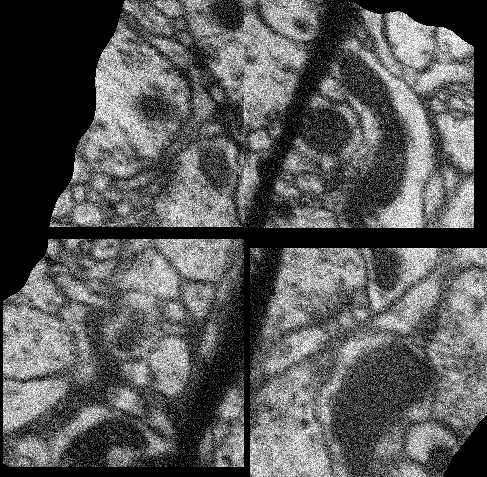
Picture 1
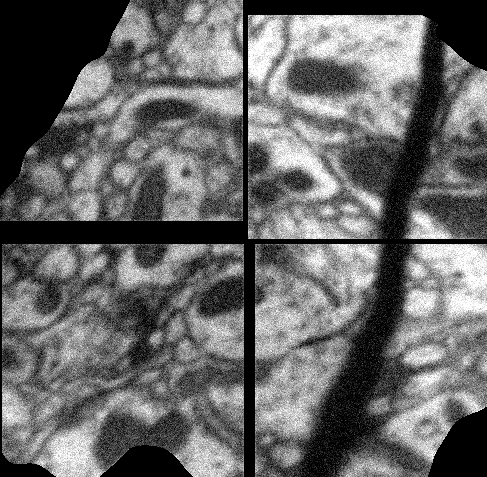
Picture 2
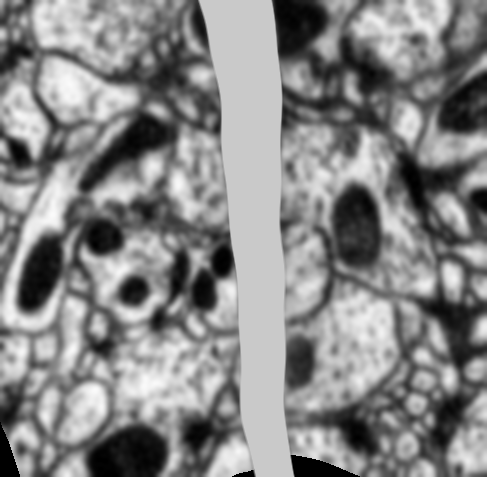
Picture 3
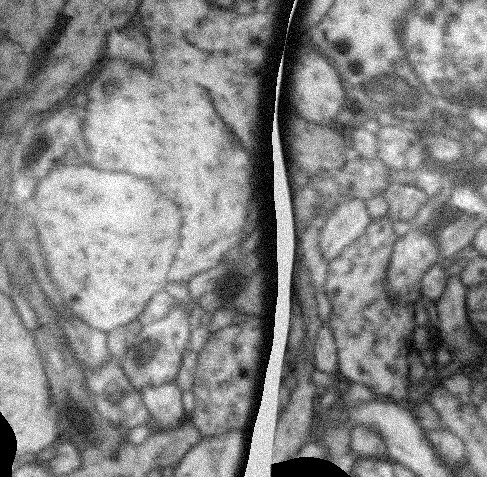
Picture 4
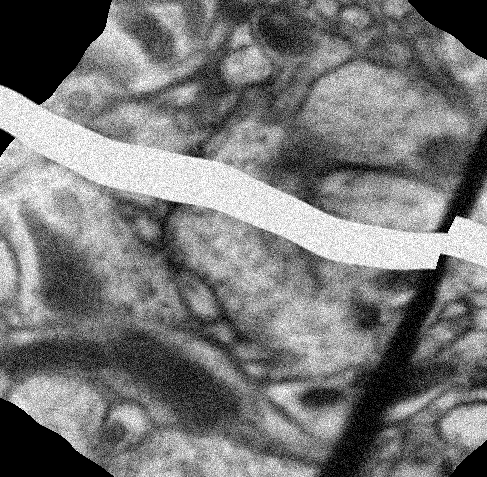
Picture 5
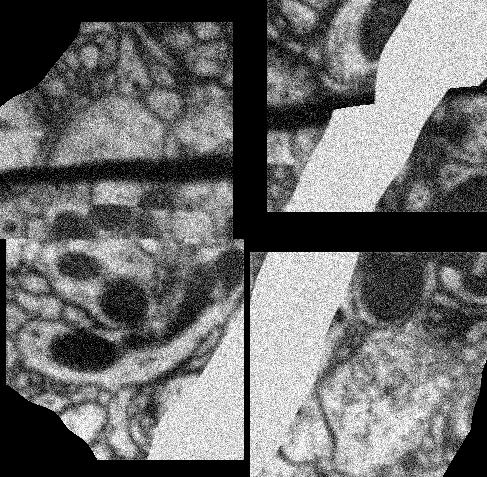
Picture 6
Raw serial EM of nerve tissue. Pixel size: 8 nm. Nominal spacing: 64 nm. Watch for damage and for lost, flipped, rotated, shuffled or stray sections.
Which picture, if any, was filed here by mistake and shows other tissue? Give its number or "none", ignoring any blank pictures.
4

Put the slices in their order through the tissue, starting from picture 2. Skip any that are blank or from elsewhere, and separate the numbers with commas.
2, 5, 1, 6, 3

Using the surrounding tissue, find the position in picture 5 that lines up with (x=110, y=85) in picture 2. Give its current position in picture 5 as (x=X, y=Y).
(x=443, y=420)

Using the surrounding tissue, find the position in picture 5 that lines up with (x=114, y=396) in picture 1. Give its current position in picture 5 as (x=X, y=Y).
(x=225, y=15)

